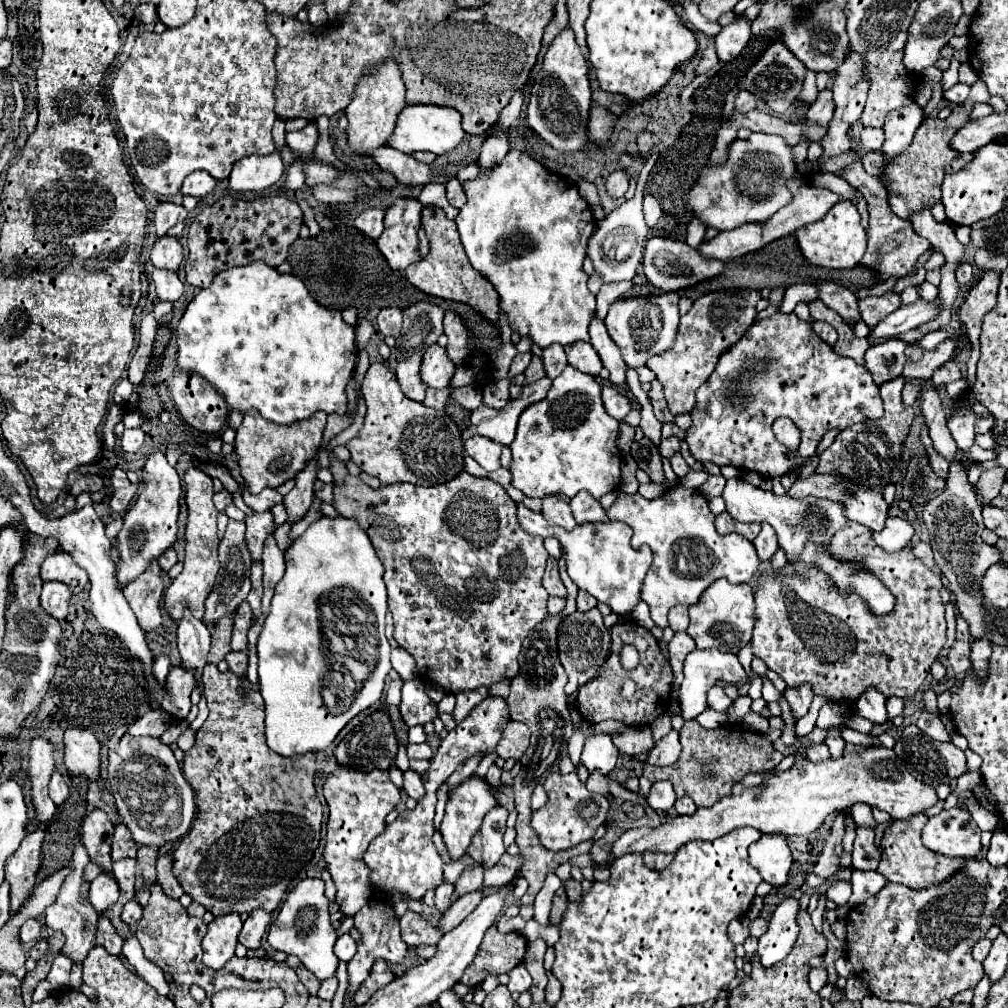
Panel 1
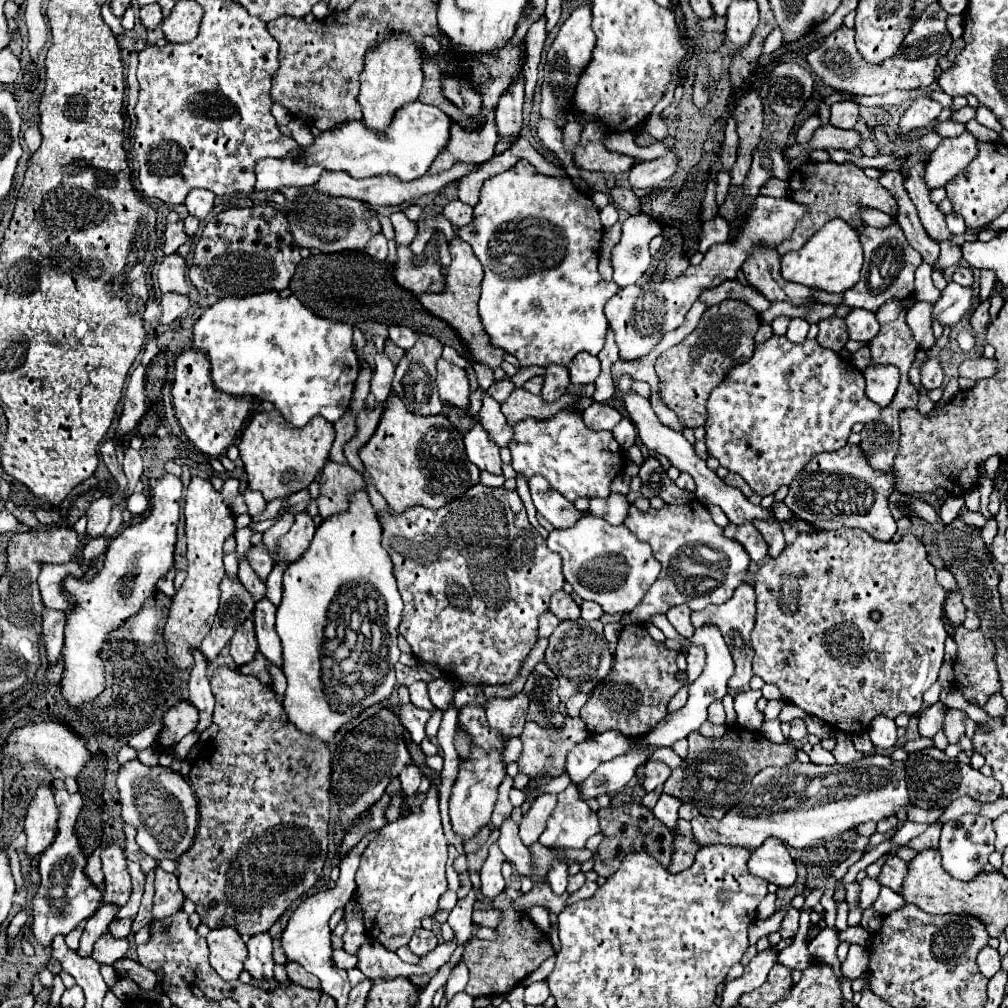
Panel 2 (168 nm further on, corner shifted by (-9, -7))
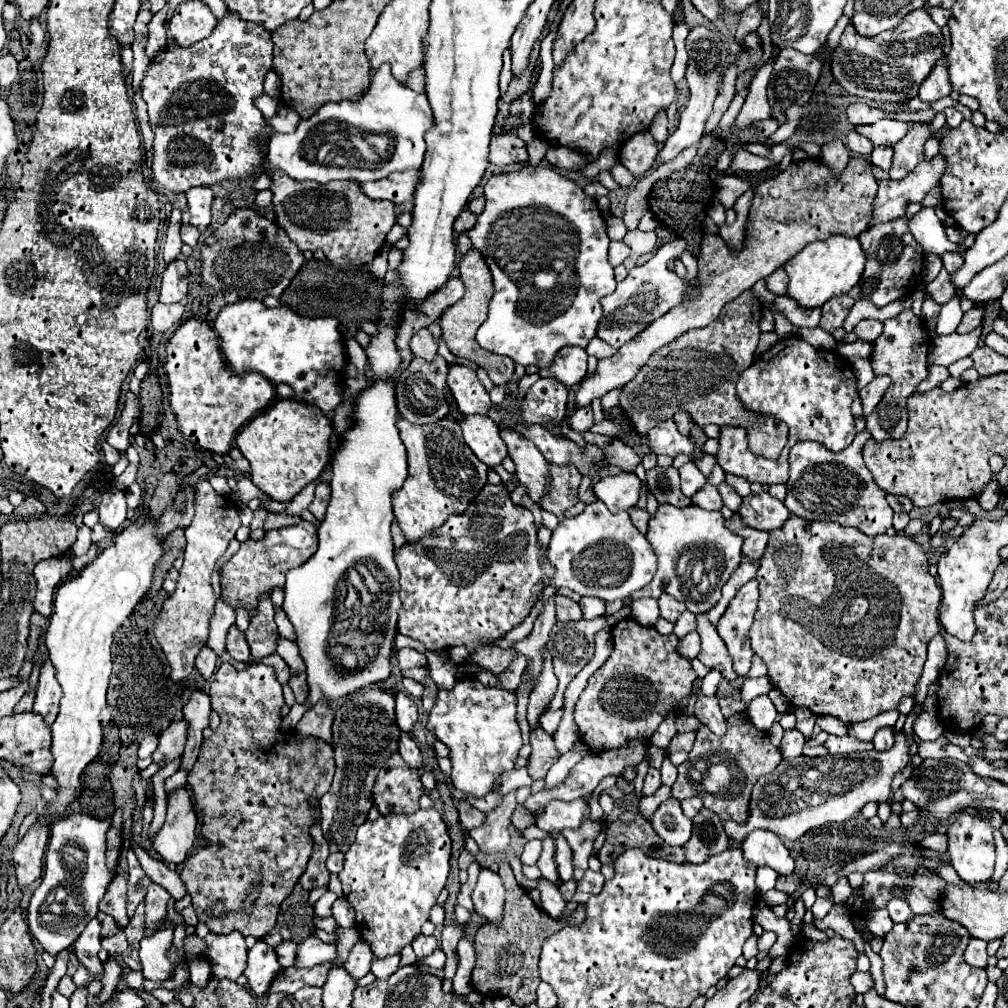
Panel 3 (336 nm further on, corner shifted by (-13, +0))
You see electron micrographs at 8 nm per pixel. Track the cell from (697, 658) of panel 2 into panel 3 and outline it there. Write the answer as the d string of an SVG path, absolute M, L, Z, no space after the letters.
M698 615L698 635L702 639L702 649L698 653L698 659L708 667L720 667L724 677L728 681L734 681L738 675L732 669L732 659L726 651L724 641L720 639L716 627L706 619L706 615Z

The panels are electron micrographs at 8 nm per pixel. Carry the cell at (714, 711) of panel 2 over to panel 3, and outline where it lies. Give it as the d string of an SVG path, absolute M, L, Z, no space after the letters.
M706 697L696 705L696 717L708 727L712 729L716 735L724 735L726 733L726 719L720 711L718 699L716 697Z

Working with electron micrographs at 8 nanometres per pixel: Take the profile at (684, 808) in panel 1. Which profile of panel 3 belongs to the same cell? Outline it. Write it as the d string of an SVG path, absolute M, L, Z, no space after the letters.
M688 797L682 801L682 809L684 809L684 815L692 819L702 809L702 799L700 797Z

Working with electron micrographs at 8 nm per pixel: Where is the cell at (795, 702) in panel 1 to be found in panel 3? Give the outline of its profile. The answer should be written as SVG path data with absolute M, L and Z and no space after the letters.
M788 729L784 733L784 739L782 739L782 757L798 757L802 755L802 749L804 749L804 735L798 731L798 729Z

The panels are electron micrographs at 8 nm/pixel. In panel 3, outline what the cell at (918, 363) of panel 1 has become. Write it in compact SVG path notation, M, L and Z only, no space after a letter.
M932 365L926 381L920 383L916 391L918 391L918 393L924 393L924 391L930 391L930 389L934 389L934 387L940 387L942 381L946 381L948 377L950 377L950 373L948 373L946 367L942 367L942 365Z

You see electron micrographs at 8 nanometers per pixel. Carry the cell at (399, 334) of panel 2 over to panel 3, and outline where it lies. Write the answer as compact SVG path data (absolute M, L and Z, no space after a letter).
M420 329L412 339L410 339L410 349L416 357L422 357L422 359L428 359L432 361L434 355L436 355L436 349L438 349L438 341L430 335L428 329Z

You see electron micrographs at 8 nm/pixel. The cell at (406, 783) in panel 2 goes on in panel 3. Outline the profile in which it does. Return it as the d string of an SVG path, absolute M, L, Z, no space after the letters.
M402 733L398 753L402 755L402 759L404 759L410 767L414 767L414 769L420 769L420 767L422 767L422 753L420 753L418 745L410 739L408 733Z

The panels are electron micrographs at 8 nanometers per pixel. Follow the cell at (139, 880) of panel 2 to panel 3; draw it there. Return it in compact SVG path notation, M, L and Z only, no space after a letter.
M128 849L128 873L130 873L130 879L128 879L128 917L134 915L136 911L136 905L144 899L144 893L146 893L146 887L150 883L150 877L144 873L144 869L140 869L140 863L138 863L138 857L132 853L132 849Z

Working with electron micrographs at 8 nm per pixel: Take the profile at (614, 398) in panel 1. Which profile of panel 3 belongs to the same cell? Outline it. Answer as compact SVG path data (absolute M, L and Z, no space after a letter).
M590 405L580 407L580 409L572 415L572 419L570 419L568 423L570 423L570 427L572 427L572 429L576 429L576 431L586 431L586 429L590 429L590 427L592 427L592 423L594 423L592 407L590 407Z

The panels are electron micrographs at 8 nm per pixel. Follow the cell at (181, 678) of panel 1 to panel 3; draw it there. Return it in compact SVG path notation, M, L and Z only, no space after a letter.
M184 719L174 721L166 731L160 733L160 743L152 759L156 763L170 763L172 759L180 757L186 743L186 731L188 731L188 723L184 723Z

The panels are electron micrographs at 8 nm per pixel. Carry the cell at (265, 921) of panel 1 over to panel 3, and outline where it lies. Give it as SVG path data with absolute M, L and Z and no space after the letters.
M256 939L254 947L248 951L248 965L244 975L248 977L248 989L254 995L268 993L272 979L280 971L280 963L272 945L264 939Z

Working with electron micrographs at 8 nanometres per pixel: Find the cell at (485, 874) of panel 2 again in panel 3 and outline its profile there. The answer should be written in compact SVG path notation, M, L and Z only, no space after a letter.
M482 867L478 885L472 893L474 909L482 917L486 917L488 923L498 923L502 919L502 907L504 907L504 883L500 881L500 875L488 867Z

